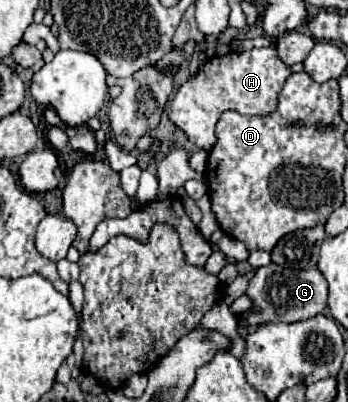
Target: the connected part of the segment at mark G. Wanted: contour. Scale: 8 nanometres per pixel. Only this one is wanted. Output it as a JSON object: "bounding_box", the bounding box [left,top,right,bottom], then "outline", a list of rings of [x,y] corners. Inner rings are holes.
{"bounding_box":[236,264,328,336],"outline":[[[278,264],[260,266],[256,268],[256,274],[250,278],[246,288],[246,296],[252,300],[252,308],[258,308],[258,312],[250,312],[250,316],[246,316],[246,328],[242,328],[242,324],[236,328],[238,336],[254,332],[258,324],[270,324],[270,322],[294,324],[298,320],[308,320],[310,316],[316,316],[326,308],[326,294],[328,294],[328,284],[324,276],[318,272],[318,268],[292,270]]]}

